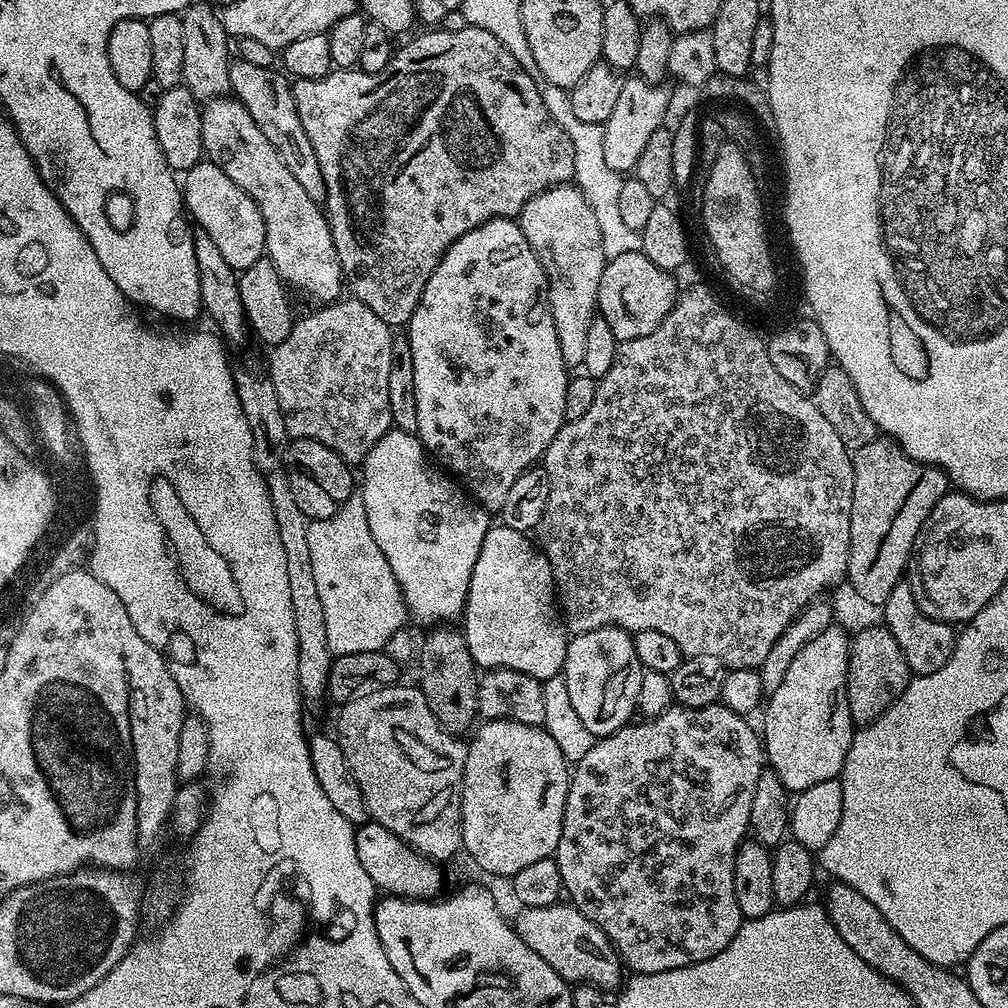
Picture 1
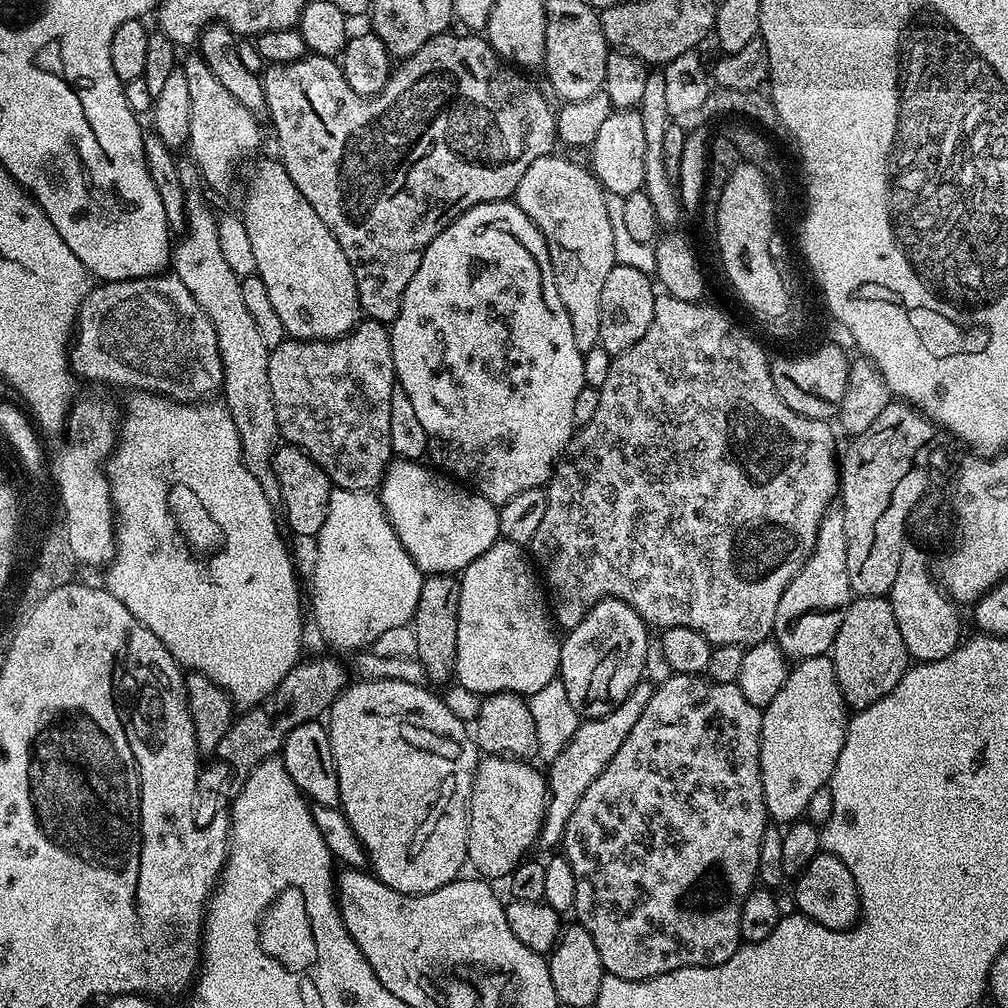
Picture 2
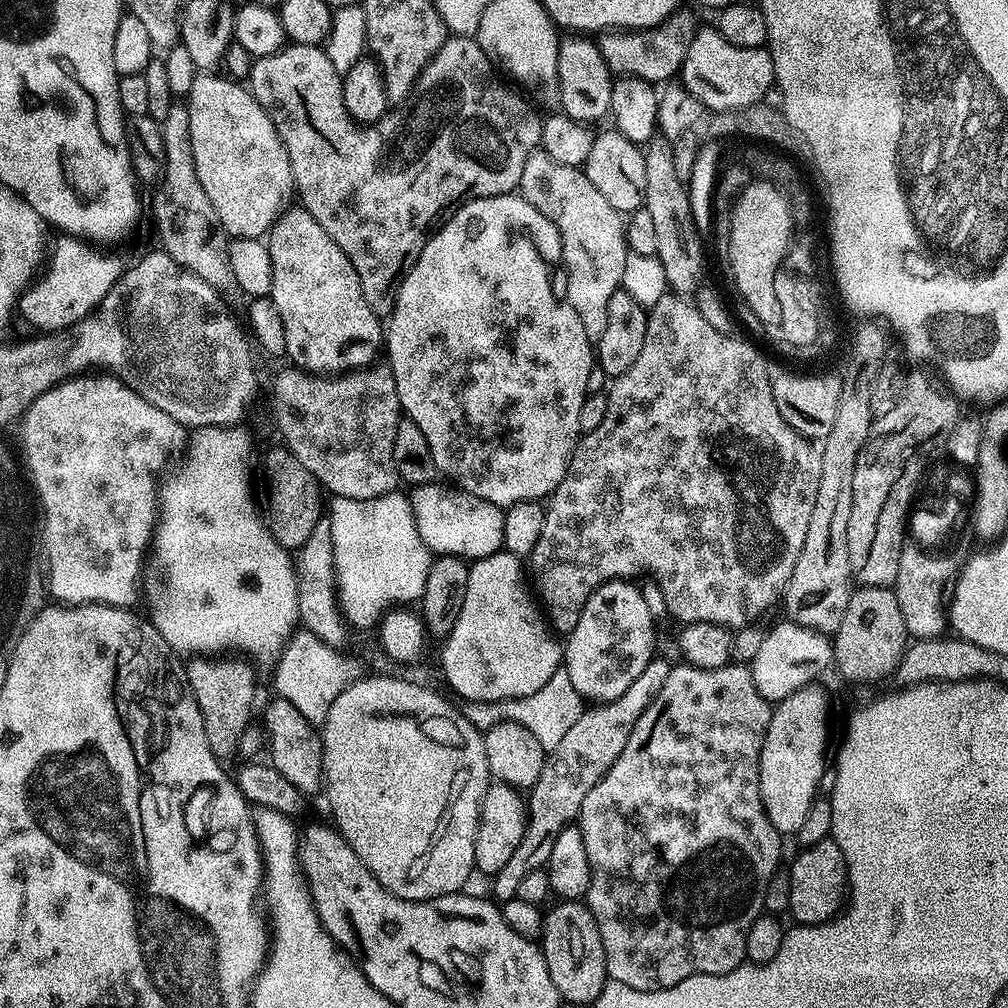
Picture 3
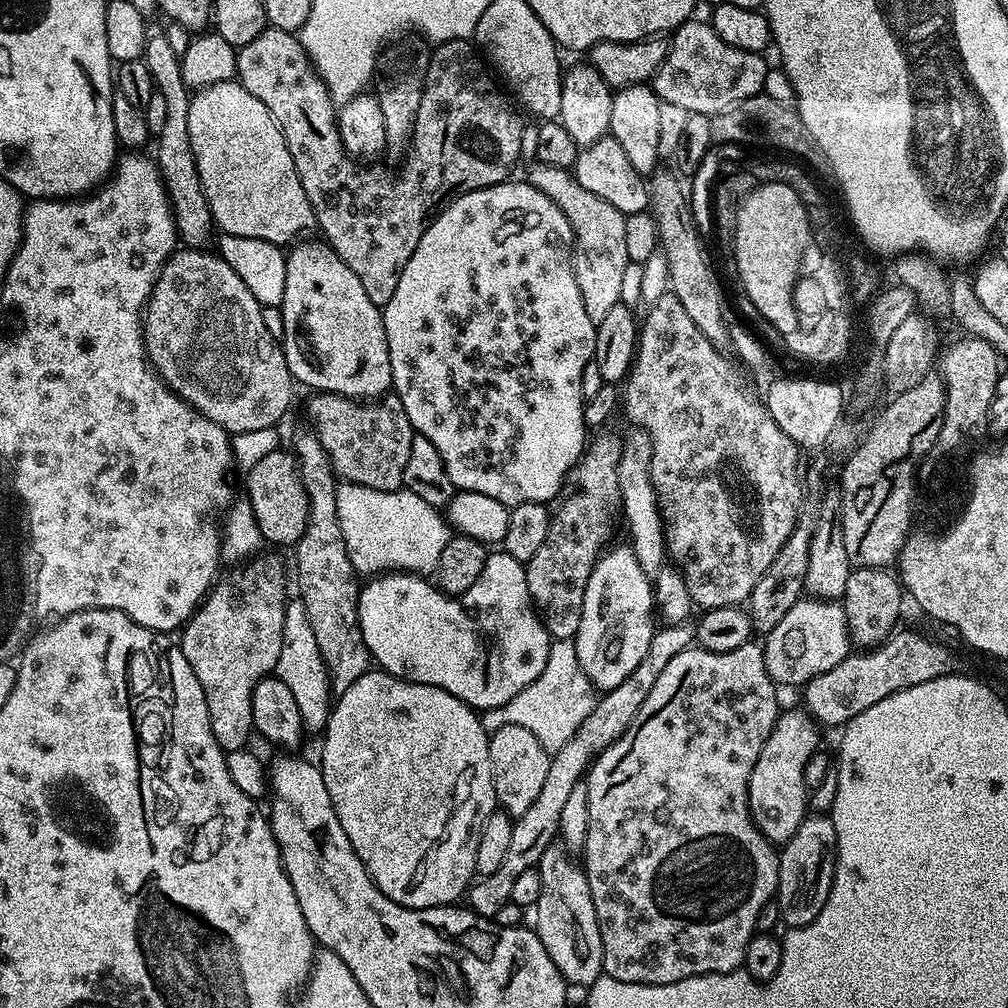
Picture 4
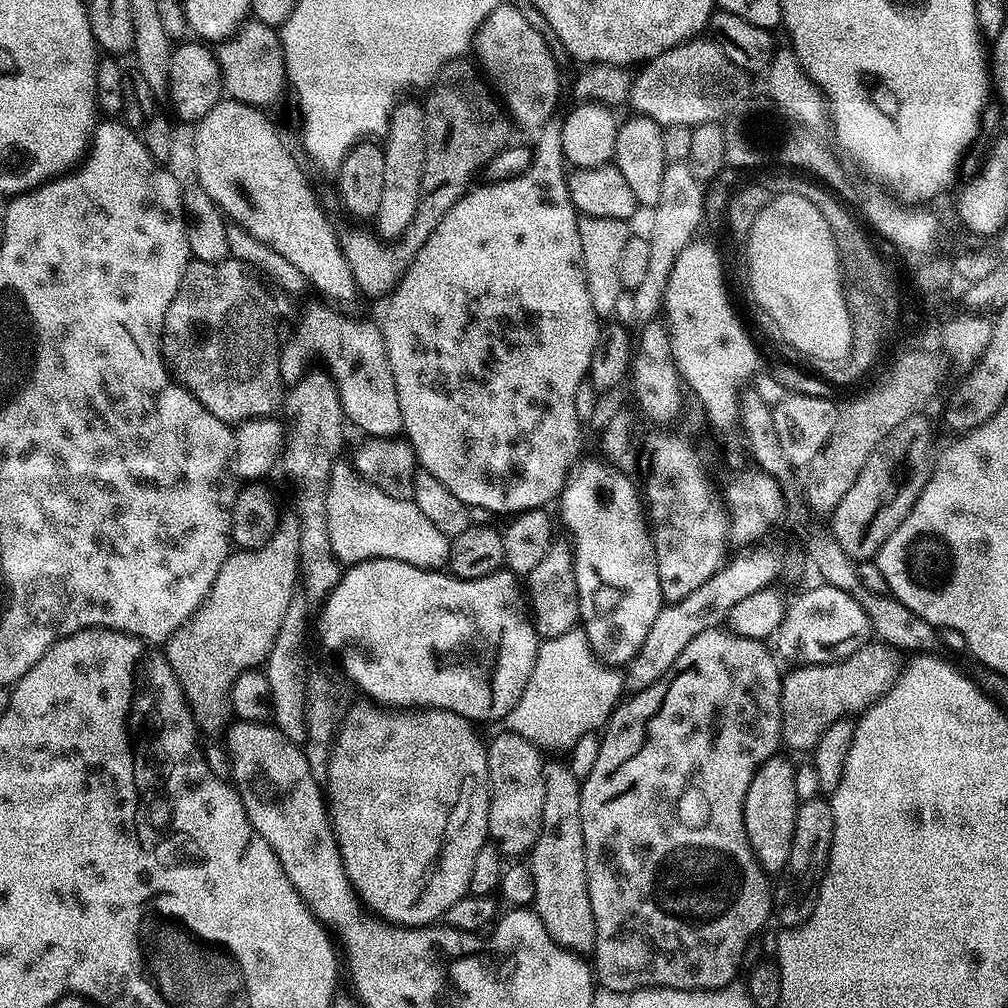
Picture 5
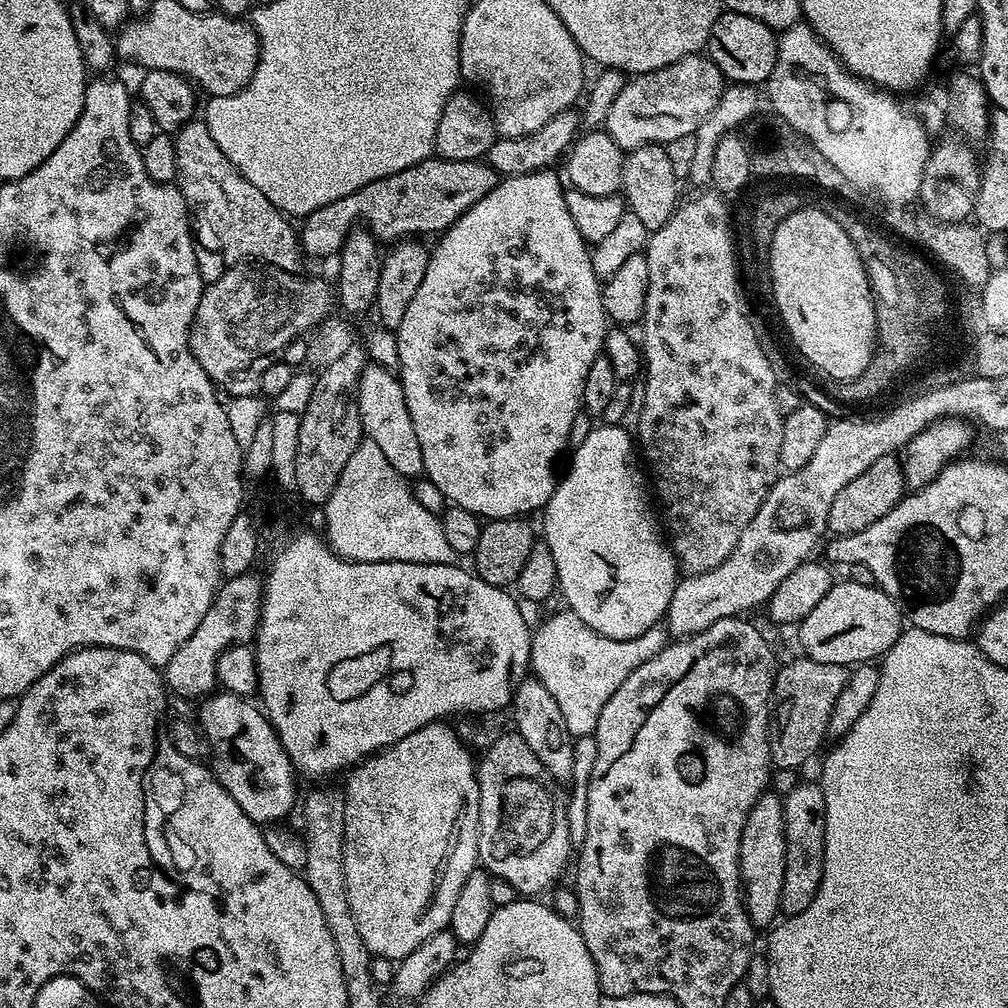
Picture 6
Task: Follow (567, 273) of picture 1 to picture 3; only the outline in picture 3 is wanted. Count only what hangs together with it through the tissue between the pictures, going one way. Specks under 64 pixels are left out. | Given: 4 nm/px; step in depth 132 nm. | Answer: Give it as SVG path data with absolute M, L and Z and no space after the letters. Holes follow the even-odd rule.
M542 150L533 152L526 162L518 192L542 215L550 218L560 231L559 251L564 252L564 268L568 271L566 302L576 311L578 318L582 318L582 326L586 326L586 338L593 342L600 340L606 327L606 306L610 306L610 298L615 292L621 291L623 270L626 268L629 254L628 243L624 237L625 217L618 210L614 210L610 202L606 202L605 196L595 188L594 182L590 182L583 167L561 166Z

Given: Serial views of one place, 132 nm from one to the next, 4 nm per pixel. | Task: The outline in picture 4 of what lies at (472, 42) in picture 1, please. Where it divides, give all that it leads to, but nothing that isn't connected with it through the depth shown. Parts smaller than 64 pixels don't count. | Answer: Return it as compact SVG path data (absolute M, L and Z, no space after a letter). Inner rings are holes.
M268 26L254 42L236 53L236 75L240 85L250 90L250 94L254 94L254 98L258 98L258 102L270 110L286 138L290 158L294 158L294 166L302 182L302 190L306 190L306 198L310 198L310 206L316 216L315 227L320 228L321 234L325 236L321 237L336 253L336 257L346 262L350 270L354 270L358 282L362 282L362 290L366 290L366 298L370 298L370 302L377 306L388 304L390 298L394 298L398 278L402 278L402 270L406 270L410 254L418 250L422 234L432 225L432 221L438 219L445 204L462 194L505 183L511 177L508 175L516 160L521 159L525 121L520 121L521 113L508 105L509 97L486 71L485 61L478 55L477 49L468 40L446 40L437 43L435 48L428 61L428 73L424 75L424 93L412 127L412 139L402 160L404 165L397 176L375 172L372 166L358 166L357 161L344 151L332 96L295 35Z

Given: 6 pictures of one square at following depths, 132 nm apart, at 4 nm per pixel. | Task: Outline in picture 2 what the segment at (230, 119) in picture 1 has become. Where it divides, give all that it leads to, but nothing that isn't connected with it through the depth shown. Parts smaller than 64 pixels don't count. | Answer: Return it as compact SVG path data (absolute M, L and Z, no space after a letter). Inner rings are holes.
M276 158L255 160L247 165L248 193L242 219L246 234L250 234L250 246L254 246L256 275L266 282L270 302L289 337L337 340L362 319L354 270L334 234L326 230L326 222L314 214L314 206L294 186L283 163Z

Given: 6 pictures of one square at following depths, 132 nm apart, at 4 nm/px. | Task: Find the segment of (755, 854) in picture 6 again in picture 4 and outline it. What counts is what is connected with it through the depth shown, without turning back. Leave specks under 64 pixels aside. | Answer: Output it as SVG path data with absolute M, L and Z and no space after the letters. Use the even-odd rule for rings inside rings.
M781 711L776 718L776 725L766 738L762 746L762 754L758 754L758 762L754 762L754 770L750 774L748 783L748 809L752 815L752 820L756 824L756 829L767 838L773 846L783 846L798 830L798 826L806 818L809 811L808 797L810 795L810 784L804 781L804 771L808 768L808 763L812 760L812 755L816 752L816 743L820 736L818 726L807 713Z

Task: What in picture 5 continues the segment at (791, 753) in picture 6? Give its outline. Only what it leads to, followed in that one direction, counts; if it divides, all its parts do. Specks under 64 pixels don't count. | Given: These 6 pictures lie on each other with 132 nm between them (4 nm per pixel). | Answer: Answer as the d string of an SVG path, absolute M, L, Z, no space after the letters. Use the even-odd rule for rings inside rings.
M869 642L863 644L854 654L850 654L841 660L835 660L832 664L805 664L793 667L792 673L785 675L780 682L780 739L783 747L793 748L796 752L811 753L818 746L818 738L830 722L851 717L853 714L863 713L865 708L876 703L889 688L892 687L902 667L901 653L889 644Z

